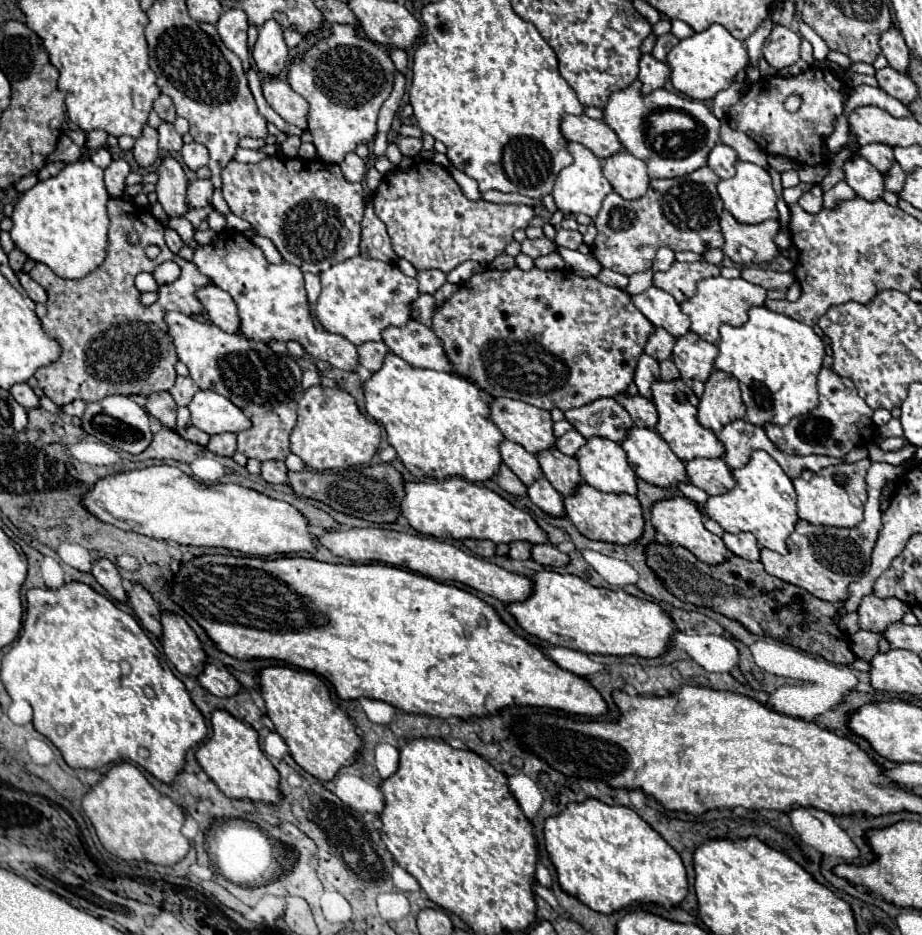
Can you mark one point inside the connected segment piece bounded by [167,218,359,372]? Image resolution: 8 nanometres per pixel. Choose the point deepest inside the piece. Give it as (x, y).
(271, 299)

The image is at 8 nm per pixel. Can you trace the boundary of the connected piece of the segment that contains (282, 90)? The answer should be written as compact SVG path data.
M265 78L263 82L263 96L269 106L289 124L299 126L301 130L307 128L307 114L309 102L299 96L287 82L279 78Z

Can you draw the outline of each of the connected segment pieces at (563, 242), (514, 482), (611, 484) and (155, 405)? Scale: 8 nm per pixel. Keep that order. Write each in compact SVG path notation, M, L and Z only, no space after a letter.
M557 230L557 234L555 234L555 242L557 242L557 246L561 246L561 248L569 248L569 250L577 250L579 246L581 246L581 242L583 242L583 236L575 230Z
M501 464L495 480L497 480L497 484L499 484L505 492L509 492L509 494L513 494L513 496L527 496L527 486L525 486L505 464Z
M589 438L577 454L583 480L601 490L615 494L637 494L637 474L627 462L625 450L607 438Z
M157 392L147 398L147 410L157 416L165 426L175 428L177 420L177 404L169 392Z

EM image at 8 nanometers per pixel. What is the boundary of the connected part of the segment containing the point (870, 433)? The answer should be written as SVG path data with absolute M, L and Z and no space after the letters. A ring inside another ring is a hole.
M821 368L819 396L821 396L821 404L811 414L797 416L787 426L773 426L773 424L765 426L767 436L779 450L787 454L797 454L797 456L823 454L823 456L843 458L855 446L863 446L873 440L875 436L875 426L871 420L873 410L857 394L857 388L853 386L849 378L841 378L831 368Z

